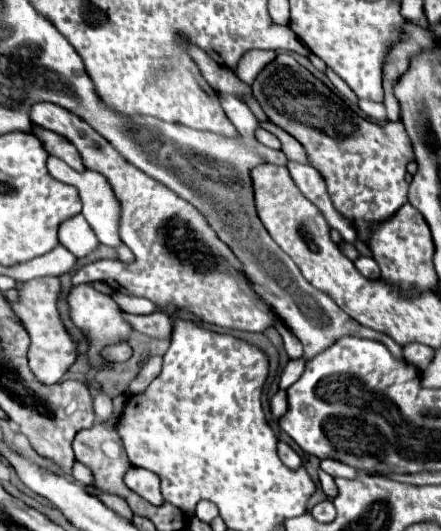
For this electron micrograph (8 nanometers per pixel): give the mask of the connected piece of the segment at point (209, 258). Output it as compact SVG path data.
M40 103L40 107L32 107L30 121L66 137L78 149L84 167L108 179L120 203L120 239L134 253L132 263L100 259L80 267L72 275L73 285L104 281L116 291L122 289L130 295L150 299L158 309L176 305L178 309L194 313L200 321L224 329L264 331L272 325L276 315L260 301L248 281L244 281L246 277L240 273L238 259L190 203L184 203L184 199L168 187L126 163L106 139L70 111L52 103Z

